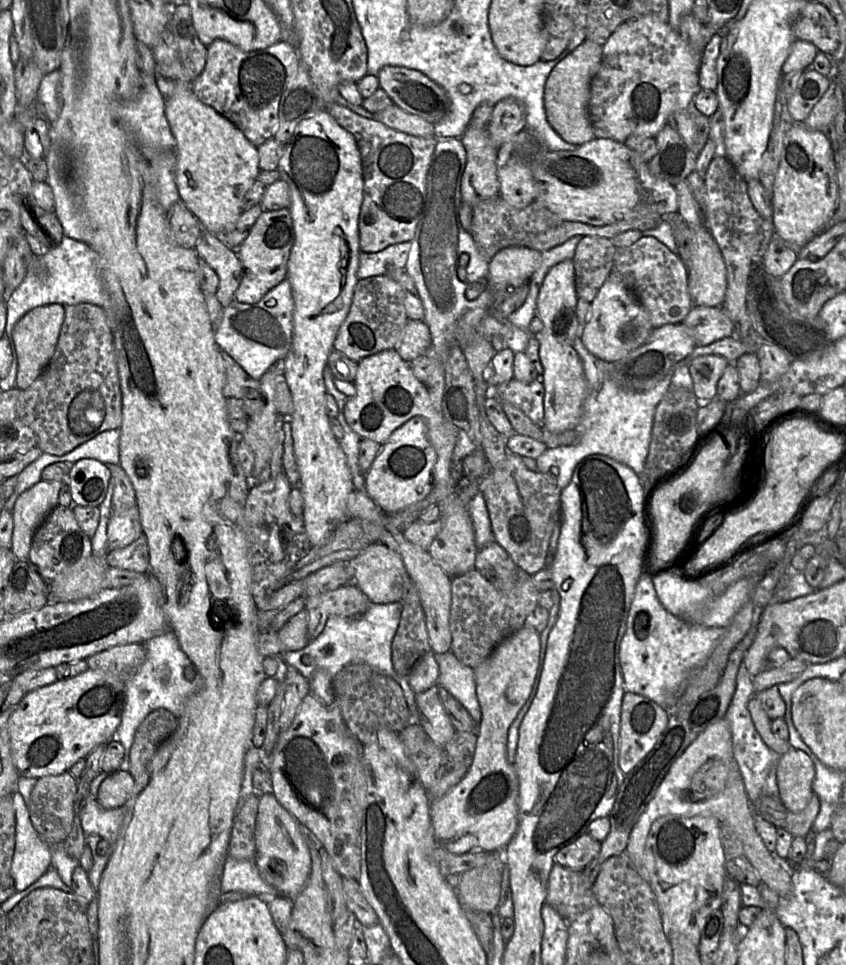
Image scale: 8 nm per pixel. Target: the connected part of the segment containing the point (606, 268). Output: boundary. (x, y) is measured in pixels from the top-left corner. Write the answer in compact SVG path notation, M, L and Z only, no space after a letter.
M583 236L572 258L578 298L592 302L612 271L617 247L610 239Z

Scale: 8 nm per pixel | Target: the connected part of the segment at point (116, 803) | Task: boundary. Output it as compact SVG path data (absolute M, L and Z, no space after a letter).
M116 771L101 783L96 801L104 809L122 807L133 796L134 780L129 772Z

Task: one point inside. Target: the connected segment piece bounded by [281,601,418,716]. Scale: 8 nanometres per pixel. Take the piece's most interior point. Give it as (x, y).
(367, 639)

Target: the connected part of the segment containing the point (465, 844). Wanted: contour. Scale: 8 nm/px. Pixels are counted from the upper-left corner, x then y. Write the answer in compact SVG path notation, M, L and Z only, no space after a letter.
M524 625L500 642L482 663L473 668L482 719L476 728L478 739L472 762L465 776L445 795L430 804L430 818L435 842L450 853L502 852L517 831L519 780L513 765L507 761L507 735L511 723L531 693L539 656L540 633Z

